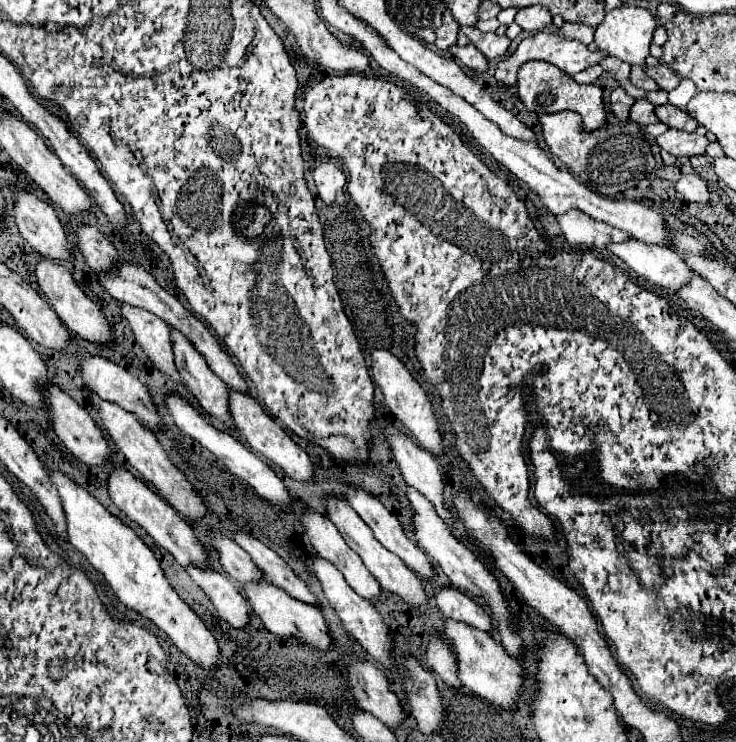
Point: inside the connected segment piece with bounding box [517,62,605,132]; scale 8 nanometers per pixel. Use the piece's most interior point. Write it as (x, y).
(543, 88)

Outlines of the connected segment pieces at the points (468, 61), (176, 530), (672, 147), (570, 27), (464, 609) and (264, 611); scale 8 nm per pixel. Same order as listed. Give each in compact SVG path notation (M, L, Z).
M467 44L467 46L463 46L463 48L453 46L451 52L453 52L453 56L455 56L461 64L465 64L465 66L471 68L471 70L475 70L475 72L485 72L485 70L487 70L487 58L485 58L473 44Z
M113 466L111 474L107 478L107 486L109 486L111 502L121 512L125 512L133 522L137 522L141 528L145 528L147 534L155 540L155 544L169 550L181 566L189 566L189 564L207 566L207 550L199 544L191 526L165 500L161 500L141 478L133 476L125 466Z
M669 128L665 134L657 138L657 144L673 156L695 156L705 154L709 140L695 132L679 132Z
M565 24L563 30L561 30L561 36L563 38L569 38L569 40L579 40L583 44L591 44L593 42L593 34L595 34L595 28L591 26L585 26L585 24Z
M437 586L433 592L433 598L435 598L435 604L441 610L441 614L461 620L483 632L491 630L491 622L489 622L489 616L483 612L483 606L473 602L461 590L457 590L453 586Z
M267 580L247 582L243 586L243 590L245 590L245 596L247 596L251 608L263 620L263 624L265 624L265 628L269 632L273 632L277 636L297 636L297 638L309 642L311 646L321 648L321 650L325 650L331 644L327 622L325 622L323 614L315 606L311 606L307 602L297 602L297 598L289 596L285 590L281 590L279 586L267 582Z

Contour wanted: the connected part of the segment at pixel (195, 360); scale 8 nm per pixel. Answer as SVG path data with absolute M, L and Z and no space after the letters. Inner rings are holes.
M171 328L171 340L175 366L187 388L195 394L205 412L217 416L221 422L231 426L225 382L217 374L213 374L213 370L209 370L203 354L199 354L189 338L185 338L179 330Z

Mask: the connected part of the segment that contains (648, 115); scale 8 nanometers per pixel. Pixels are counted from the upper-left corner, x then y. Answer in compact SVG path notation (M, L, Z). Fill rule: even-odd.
M635 100L633 108L631 108L629 120L635 122L635 124L639 124L639 126L655 124L655 122L659 122L659 120L657 120L657 116L655 116L653 110L655 110L655 106L653 106L651 102L647 102L647 100Z

